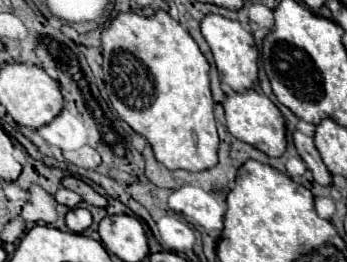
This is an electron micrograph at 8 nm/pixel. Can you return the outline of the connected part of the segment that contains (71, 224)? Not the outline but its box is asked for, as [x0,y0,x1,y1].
[65,207,91,233]

